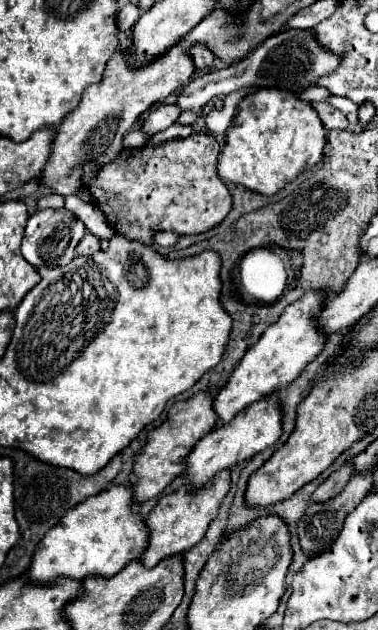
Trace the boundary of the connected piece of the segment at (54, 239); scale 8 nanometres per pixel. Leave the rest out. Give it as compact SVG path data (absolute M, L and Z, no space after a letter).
M64 207L36 211L34 215L30 215L26 223L26 235L22 239L22 255L36 269L68 265L74 259L74 247L84 237L84 233L86 233L86 225L82 225L82 221L78 221L78 217L74 217L74 213L70 213Z

